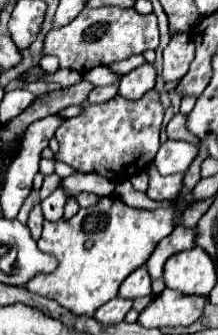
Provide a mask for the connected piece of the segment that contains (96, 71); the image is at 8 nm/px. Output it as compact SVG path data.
M96 66L88 72L84 72L84 78L88 82L92 82L94 86L100 86L100 84L118 84L120 80L120 74L116 74L112 68L108 66Z

